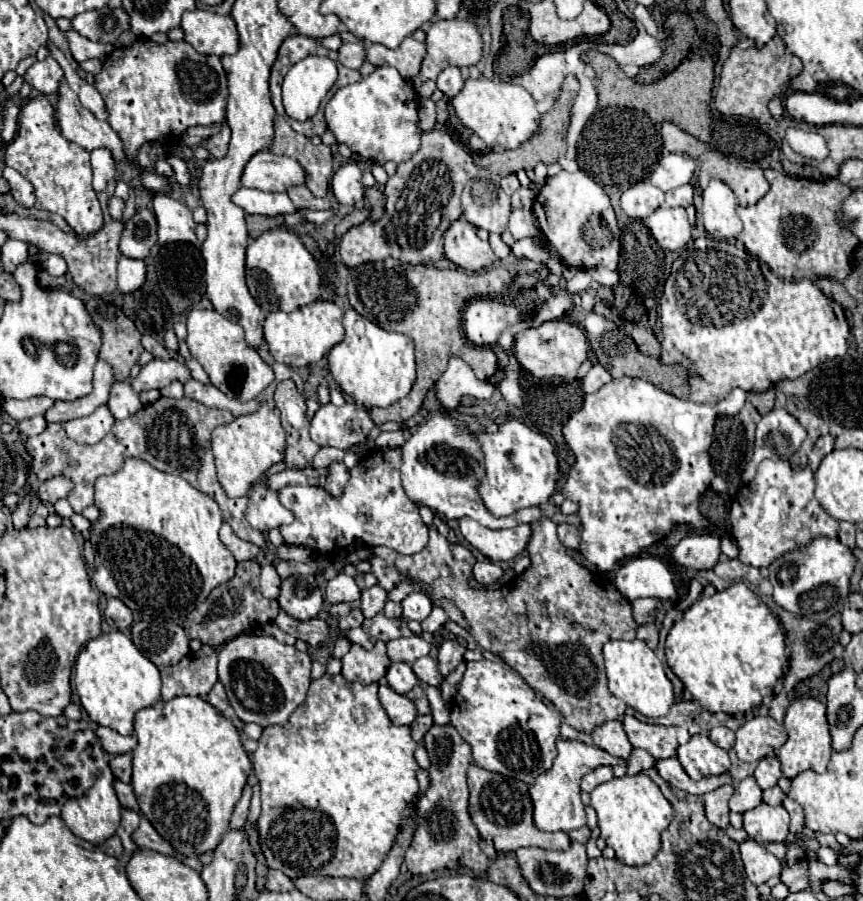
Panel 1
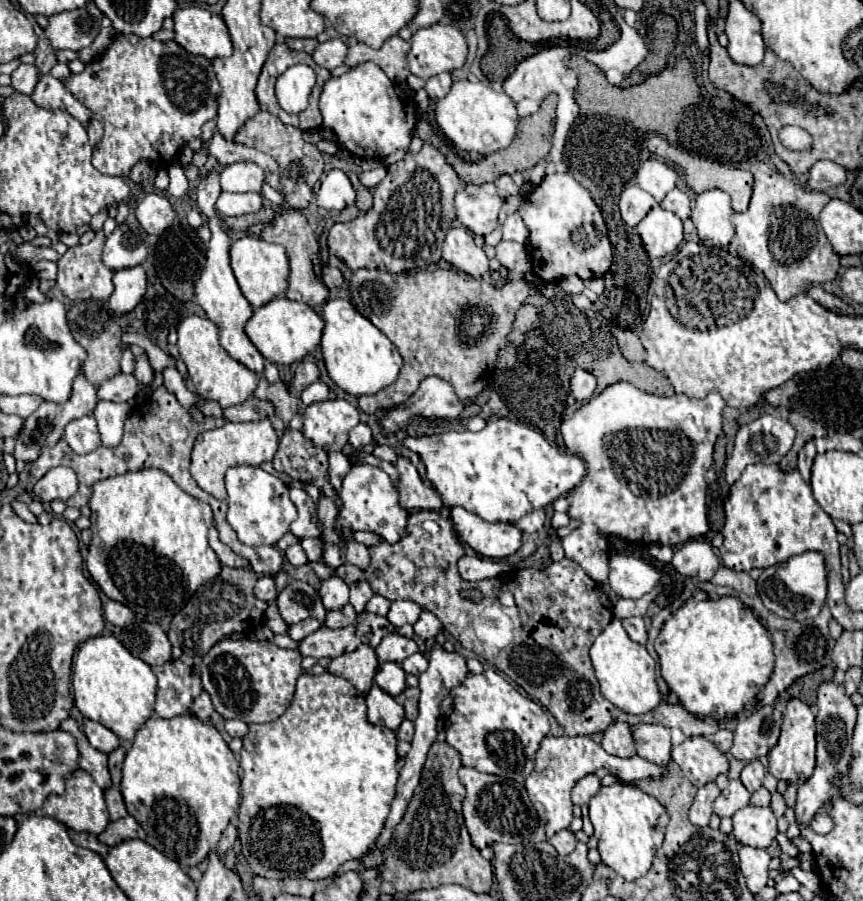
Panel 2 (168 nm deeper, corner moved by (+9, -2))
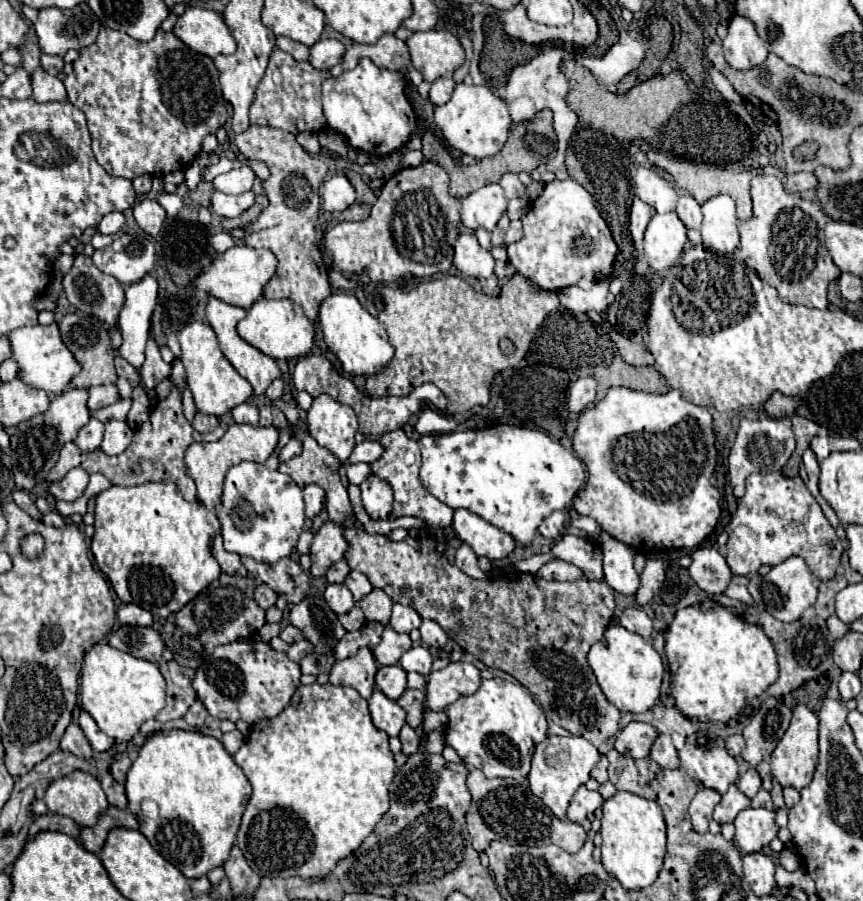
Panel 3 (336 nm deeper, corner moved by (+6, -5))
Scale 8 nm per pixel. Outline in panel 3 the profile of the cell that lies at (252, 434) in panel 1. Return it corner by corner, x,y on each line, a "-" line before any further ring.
233,424
225,432
225,436
219,438
217,442
195,442
195,444
191,444
187,448
187,454
185,454
185,466
187,466
187,474
197,484
199,502
207,508
217,508
221,504
223,478
225,478
227,470
231,466
243,462
243,460
265,464
265,460
273,454
277,440
279,440
279,430
275,426
255,428
249,424

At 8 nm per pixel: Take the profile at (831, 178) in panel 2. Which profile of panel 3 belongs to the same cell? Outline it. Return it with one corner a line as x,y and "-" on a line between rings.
797,172
793,176
787,176
787,188
791,192
807,192
817,188
817,176
813,172

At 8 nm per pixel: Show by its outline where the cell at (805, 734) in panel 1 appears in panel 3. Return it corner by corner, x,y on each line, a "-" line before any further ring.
797,704
793,708
793,718
785,736
779,740
777,748
771,754
771,774
781,786
793,786
801,790
813,780
815,766
817,766
817,716
805,704

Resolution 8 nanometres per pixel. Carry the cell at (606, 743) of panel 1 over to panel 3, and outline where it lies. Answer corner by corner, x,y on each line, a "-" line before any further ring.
643,722
627,724
615,738
615,750
627,758
645,758
649,756
651,744
657,736
657,730

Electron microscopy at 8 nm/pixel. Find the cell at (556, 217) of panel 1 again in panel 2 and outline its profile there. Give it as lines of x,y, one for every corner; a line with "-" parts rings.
552,173
542,179
542,183
524,199
524,203
518,209
520,217
524,219
526,227
530,229
528,237
528,251
538,265
536,275
544,283
558,283
562,277
578,275
582,279
594,279
602,277
610,265
612,265
612,243
608,241
606,223
602,219
602,213
590,193
570,175
570,173

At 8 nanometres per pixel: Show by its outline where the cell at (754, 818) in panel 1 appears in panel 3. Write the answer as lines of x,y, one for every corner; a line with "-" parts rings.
745,808
735,818
735,844
741,852
759,852
779,832
775,812
767,808

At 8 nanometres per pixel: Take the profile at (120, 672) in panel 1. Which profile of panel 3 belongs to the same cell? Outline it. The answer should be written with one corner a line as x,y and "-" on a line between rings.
95,644
85,652
79,698
81,708
91,714
105,734
115,738
115,742
129,742
139,726
155,718
165,706
165,680
157,664
133,658
109,644

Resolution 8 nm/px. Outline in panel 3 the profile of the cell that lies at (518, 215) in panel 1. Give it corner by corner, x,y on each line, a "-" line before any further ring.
513,220
509,230
507,230
507,236
505,236
505,242
511,244
511,242
517,242
523,238
523,226
521,226
521,220

